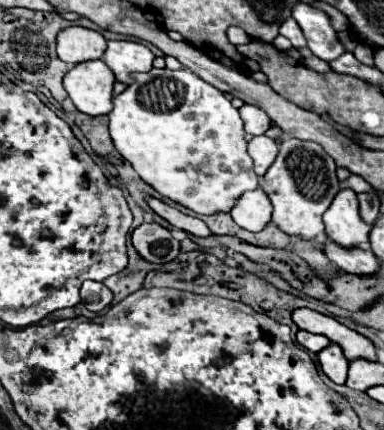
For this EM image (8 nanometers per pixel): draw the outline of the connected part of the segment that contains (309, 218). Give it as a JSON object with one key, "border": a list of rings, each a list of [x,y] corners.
{"border":[[[284,138],[280,144],[280,152],[270,166],[270,170],[260,178],[260,188],[268,194],[274,212],[274,224],[290,234],[304,240],[316,238],[324,230],[322,214],[328,210],[336,192],[340,190],[340,182],[336,178],[336,162],[322,150],[322,146],[298,138]]]}

